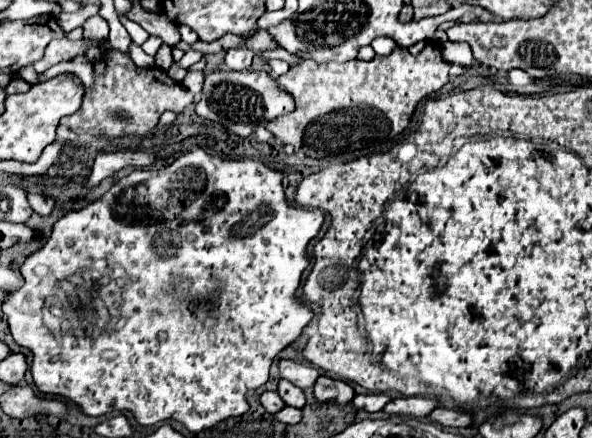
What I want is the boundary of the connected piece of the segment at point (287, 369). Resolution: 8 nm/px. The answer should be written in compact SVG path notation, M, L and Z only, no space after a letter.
M280 359L278 361L278 369L280 369L280 377L282 379L288 379L290 383L294 383L296 387L300 389L306 389L306 387L312 387L314 381L318 379L318 369L310 367L310 365L304 365L304 363L296 363L296 361L290 361L290 359Z

